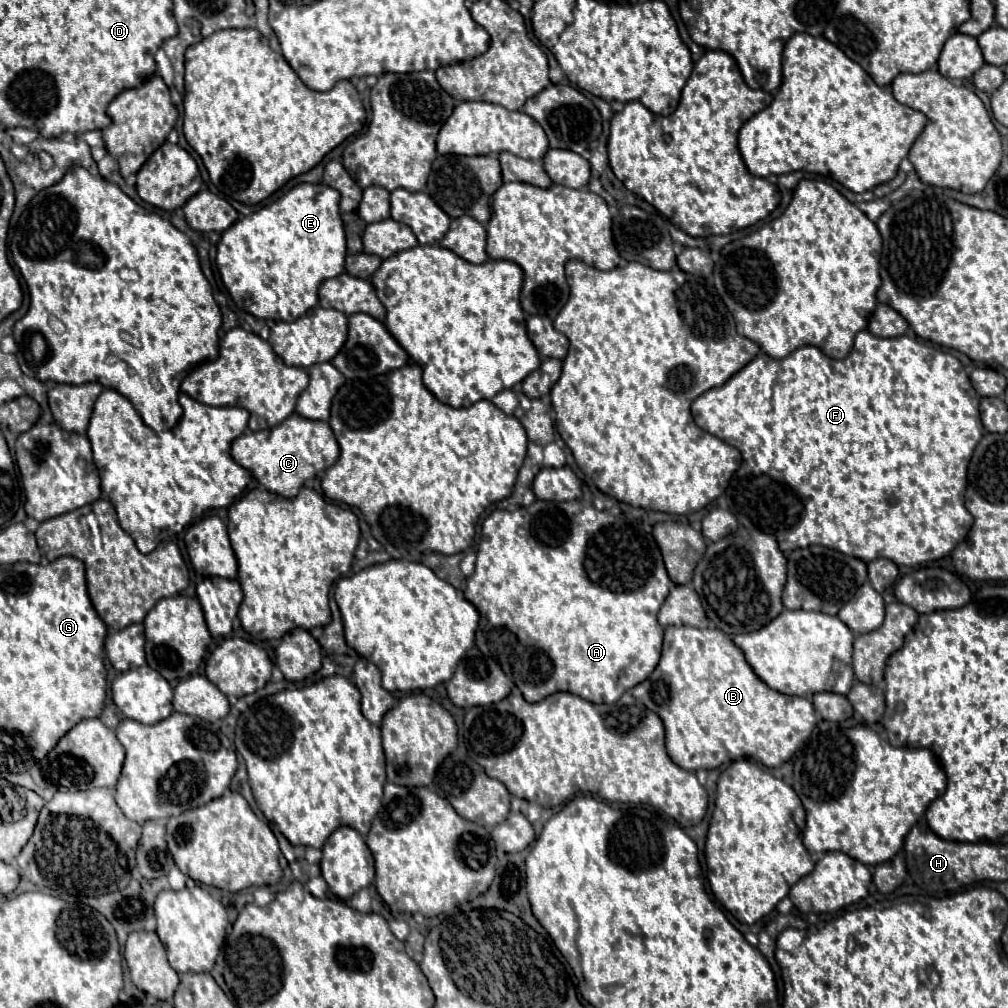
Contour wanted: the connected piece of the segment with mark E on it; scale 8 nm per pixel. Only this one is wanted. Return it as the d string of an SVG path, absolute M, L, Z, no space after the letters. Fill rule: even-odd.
M301 183L289 193L273 201L271 205L235 221L227 231L223 231L217 245L217 267L221 279L235 301L237 307L245 309L257 319L273 321L295 321L311 307L317 305L317 289L325 279L337 277L345 271L345 225L339 211L339 193L329 185Z

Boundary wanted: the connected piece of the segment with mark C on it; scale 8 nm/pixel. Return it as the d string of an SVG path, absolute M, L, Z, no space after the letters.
M293 413L273 429L243 433L237 437L233 441L231 455L241 467L249 469L267 491L281 497L295 497L307 479L327 471L337 461L339 445L329 423L311 421Z

